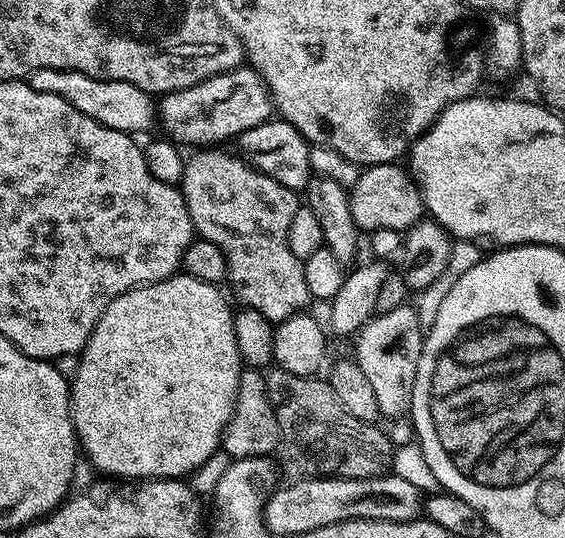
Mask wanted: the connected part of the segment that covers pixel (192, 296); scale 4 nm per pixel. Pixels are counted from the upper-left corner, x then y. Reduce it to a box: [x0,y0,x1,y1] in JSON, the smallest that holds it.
[70,272,242,480]

